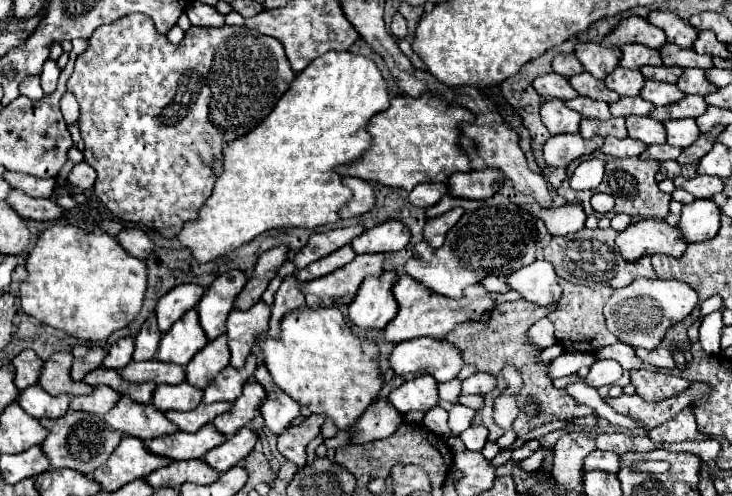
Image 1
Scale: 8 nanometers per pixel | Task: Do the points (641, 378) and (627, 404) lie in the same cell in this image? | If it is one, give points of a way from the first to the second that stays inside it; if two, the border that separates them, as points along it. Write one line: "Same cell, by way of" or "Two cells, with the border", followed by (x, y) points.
Two cells, with the border (636, 394), (645, 401), (662, 401), (685, 392), (692, 385), (692, 382)

